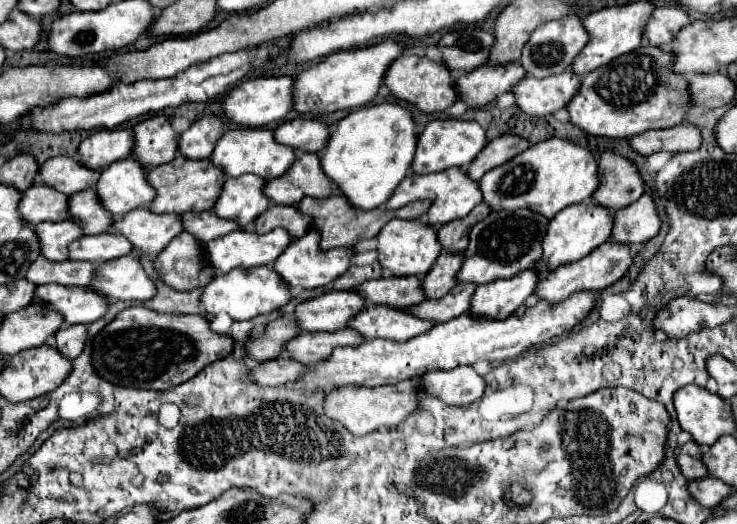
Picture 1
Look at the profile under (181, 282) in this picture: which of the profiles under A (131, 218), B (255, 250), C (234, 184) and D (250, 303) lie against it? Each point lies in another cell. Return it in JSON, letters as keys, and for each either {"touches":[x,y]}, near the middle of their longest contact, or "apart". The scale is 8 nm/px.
{"A":{"touches":[169,241]},"B":{"touches":[207,259]},"C":"apart","D":{"touches":[209,281]}}

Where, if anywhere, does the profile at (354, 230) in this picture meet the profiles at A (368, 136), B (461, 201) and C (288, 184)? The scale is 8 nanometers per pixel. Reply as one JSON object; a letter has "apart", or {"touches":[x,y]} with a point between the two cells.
{"A":{"touches":[356,206]},"B":{"touches":[412,202]},"C":{"touches":[315,197]}}

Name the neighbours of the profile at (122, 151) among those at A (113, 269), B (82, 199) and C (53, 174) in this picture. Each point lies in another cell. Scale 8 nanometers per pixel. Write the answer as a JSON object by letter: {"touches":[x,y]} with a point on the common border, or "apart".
{"A":"apart","B":"apart","C":{"touches":[88,166]}}

